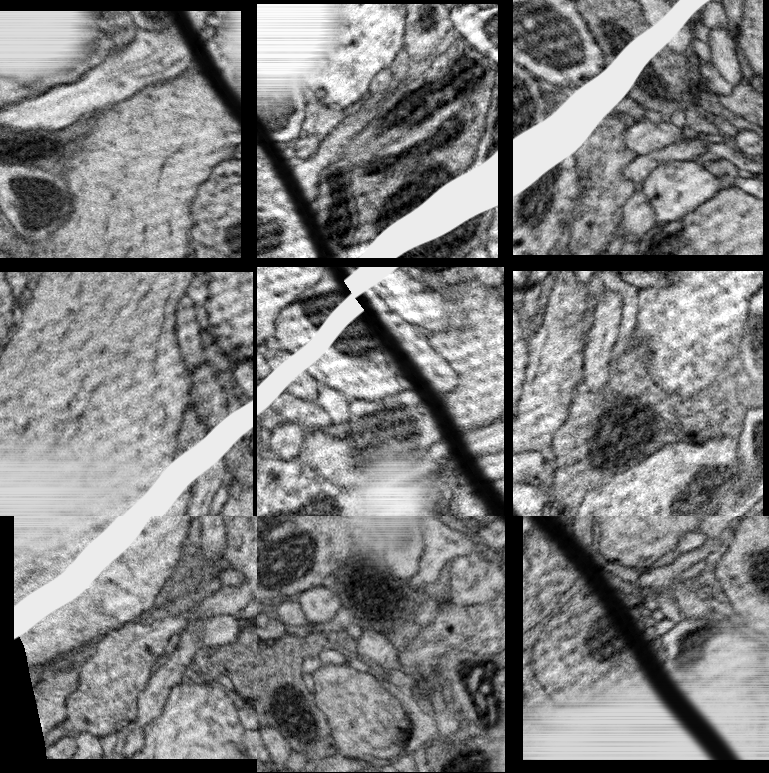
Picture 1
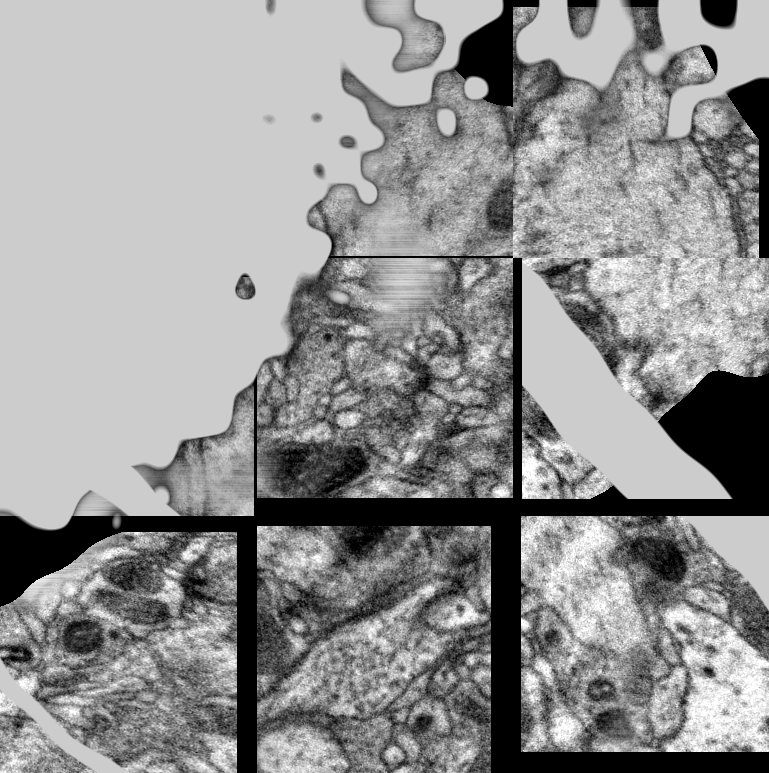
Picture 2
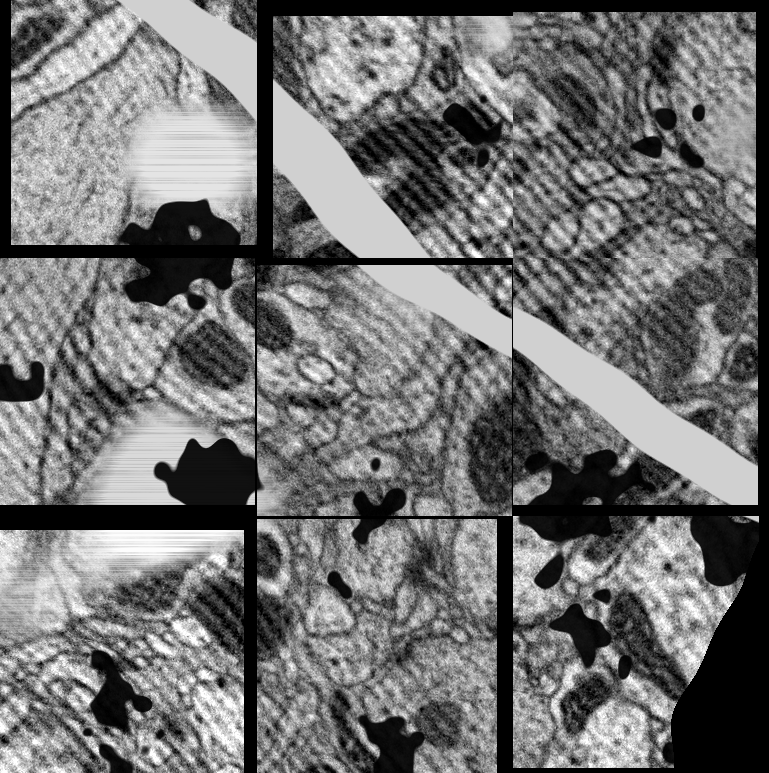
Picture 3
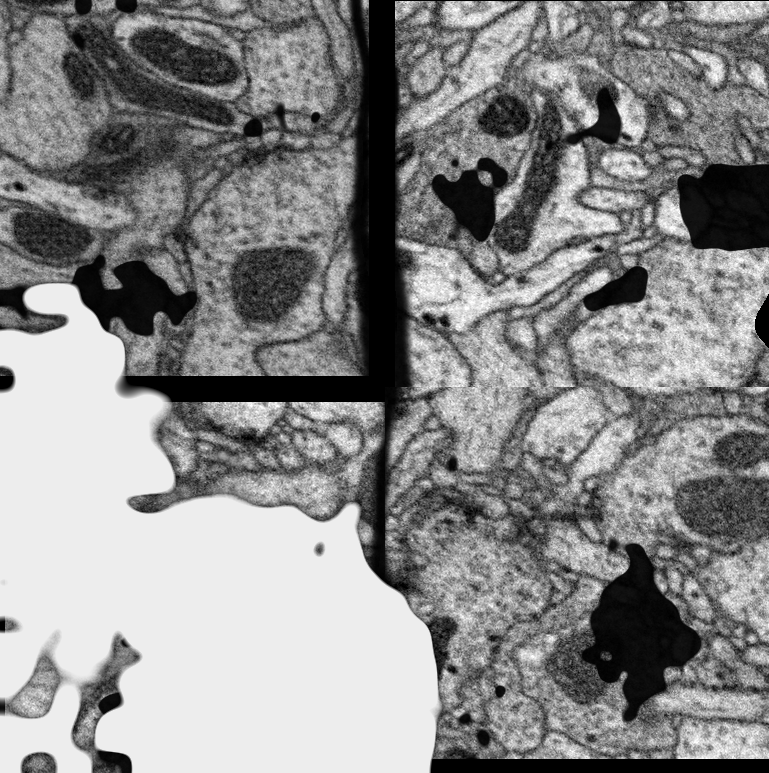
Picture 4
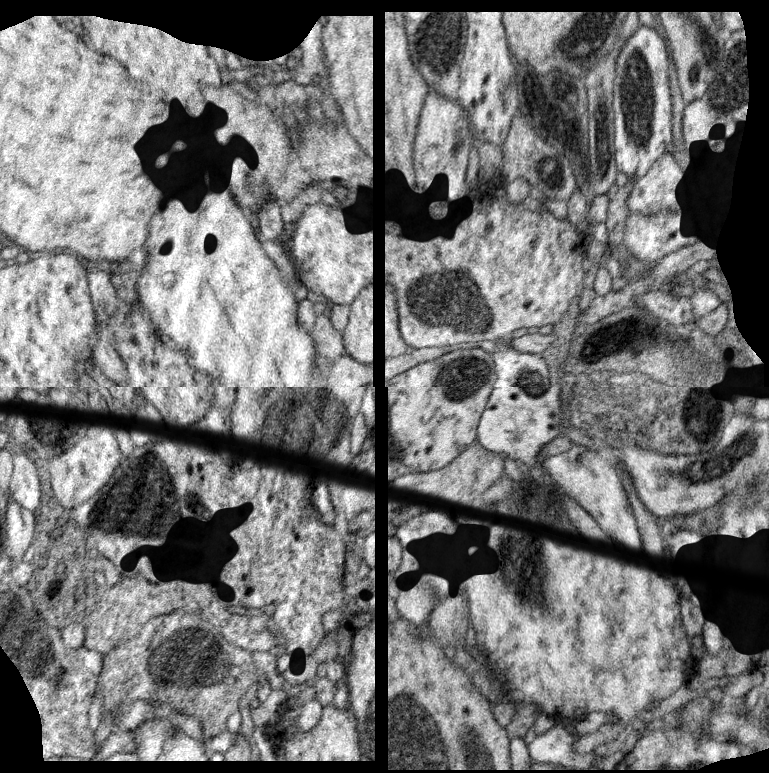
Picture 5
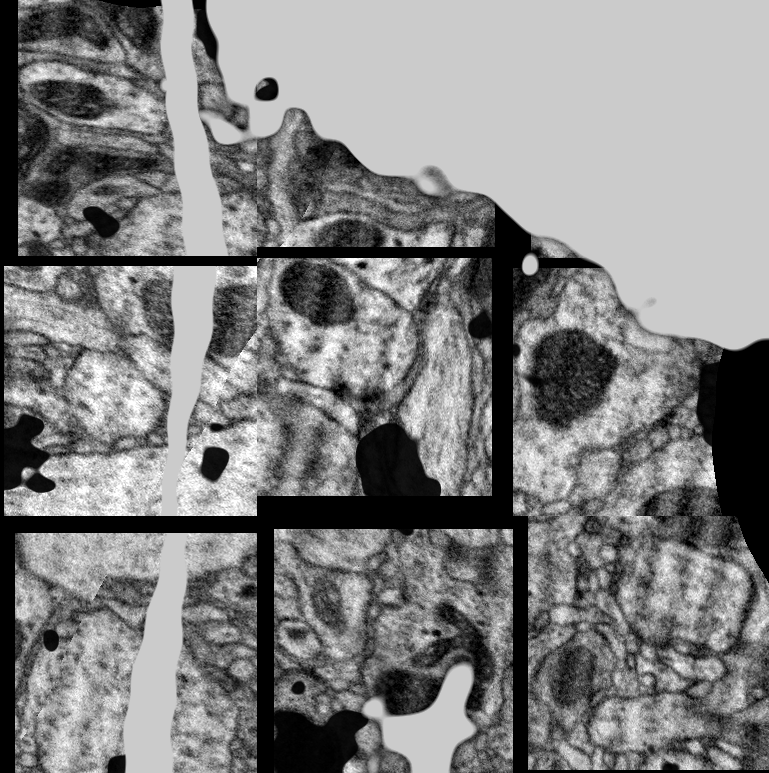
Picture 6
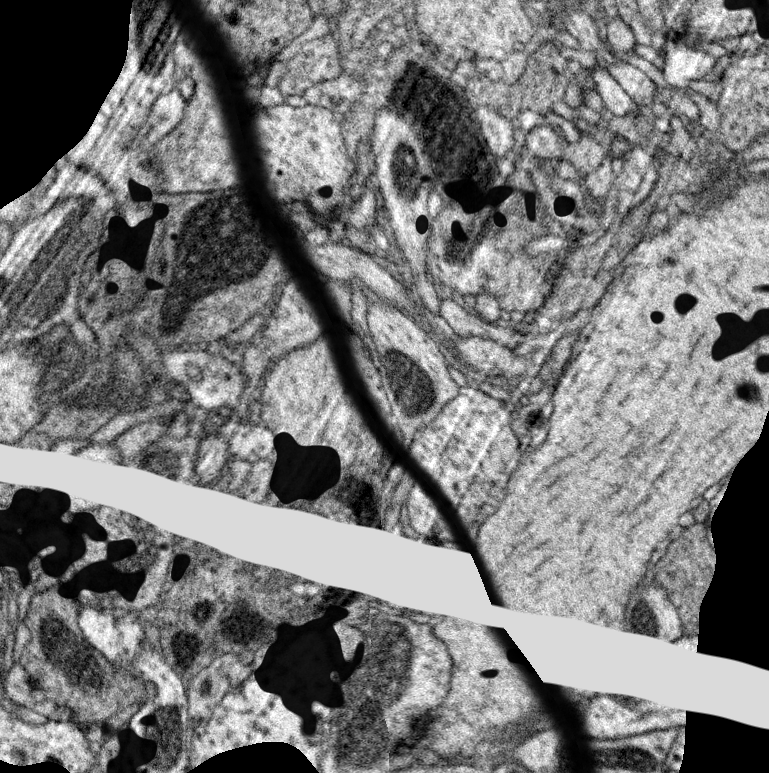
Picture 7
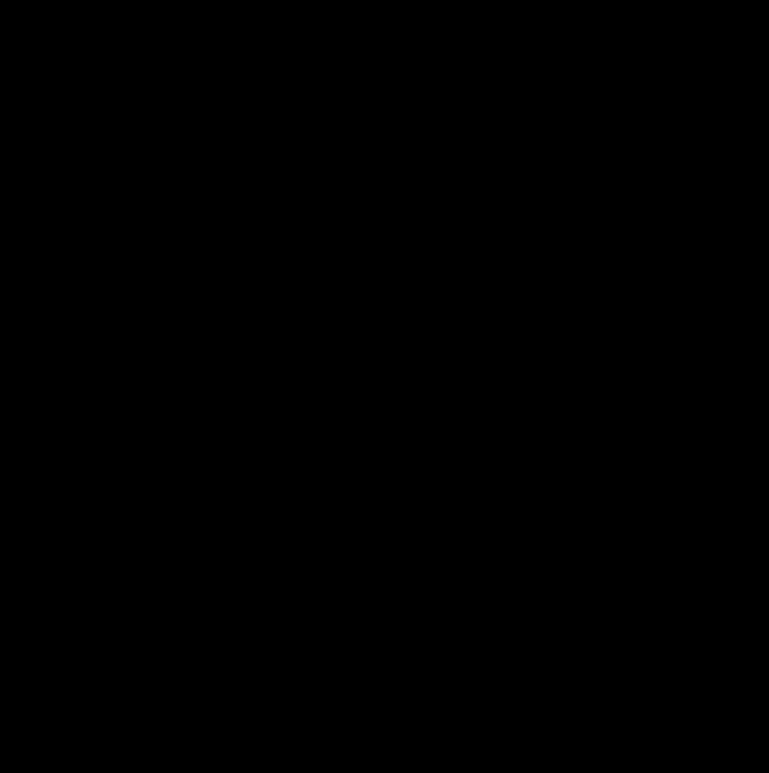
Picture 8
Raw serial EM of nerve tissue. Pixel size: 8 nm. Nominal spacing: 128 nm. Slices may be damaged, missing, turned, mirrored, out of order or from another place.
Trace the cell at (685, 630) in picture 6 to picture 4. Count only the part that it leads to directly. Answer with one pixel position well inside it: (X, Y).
(755, 587)

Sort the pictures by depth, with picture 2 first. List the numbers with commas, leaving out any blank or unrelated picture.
2, 7, 3, 1, 4, 5, 6

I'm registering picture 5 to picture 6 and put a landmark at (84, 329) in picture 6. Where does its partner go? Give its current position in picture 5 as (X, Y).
(391, 229)

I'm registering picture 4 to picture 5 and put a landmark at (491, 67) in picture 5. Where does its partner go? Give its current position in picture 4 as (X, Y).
(91, 204)

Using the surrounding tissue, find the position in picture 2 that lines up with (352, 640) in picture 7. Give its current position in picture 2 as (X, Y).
(711, 605)

